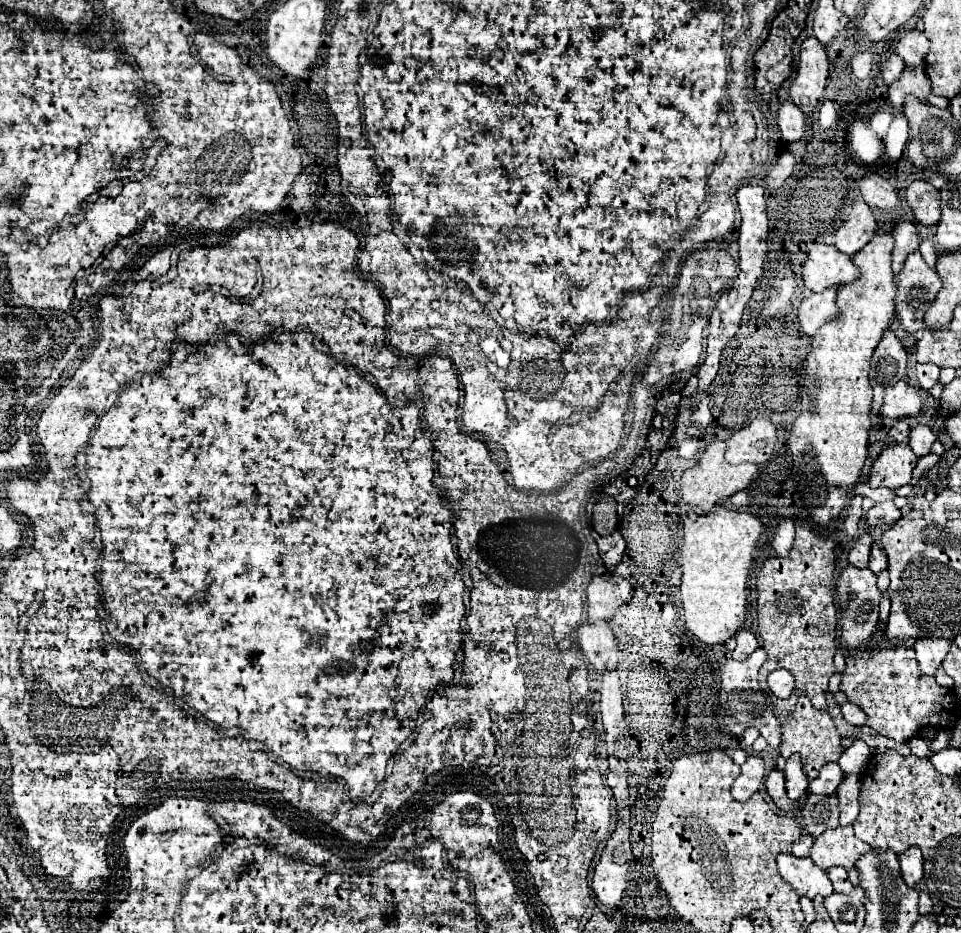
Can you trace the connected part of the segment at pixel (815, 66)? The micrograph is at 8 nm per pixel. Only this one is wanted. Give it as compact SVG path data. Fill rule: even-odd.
M808 37L802 43L798 73L790 87L790 97L800 111L810 113L818 105L824 95L828 71L830 69L824 47L816 37Z

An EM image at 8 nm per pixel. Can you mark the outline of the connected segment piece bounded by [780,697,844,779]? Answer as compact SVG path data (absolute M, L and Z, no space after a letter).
M798 697L798 705L792 713L792 719L782 725L782 743L780 743L780 755L790 757L792 753L800 753L804 763L804 773L814 779L820 771L820 767L828 761L838 761L842 753L840 735L836 731L835 724L828 711L814 709L812 703L808 703L808 697Z

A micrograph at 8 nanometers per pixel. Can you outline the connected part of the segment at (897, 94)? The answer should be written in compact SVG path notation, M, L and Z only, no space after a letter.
M908 67L898 81L890 85L890 101L894 107L904 105L906 95L914 95L920 101L928 101L932 87L930 87L930 77L924 67Z

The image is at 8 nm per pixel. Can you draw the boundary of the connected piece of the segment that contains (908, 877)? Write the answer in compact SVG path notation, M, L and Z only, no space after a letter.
M918 847L906 849L902 855L898 855L900 869L902 869L902 879L908 887L914 887L922 879L922 853Z

